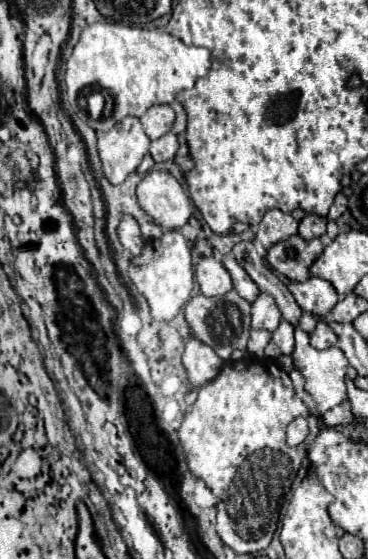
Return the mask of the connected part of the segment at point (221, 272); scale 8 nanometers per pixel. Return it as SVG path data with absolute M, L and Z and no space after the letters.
M203 257L195 267L195 277L201 287L201 293L207 297L225 295L233 289L231 275L217 257Z

